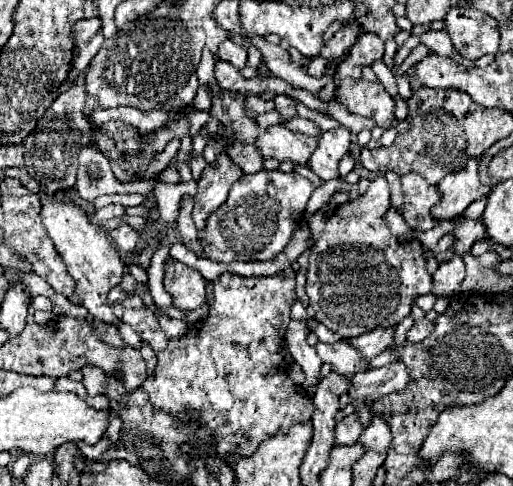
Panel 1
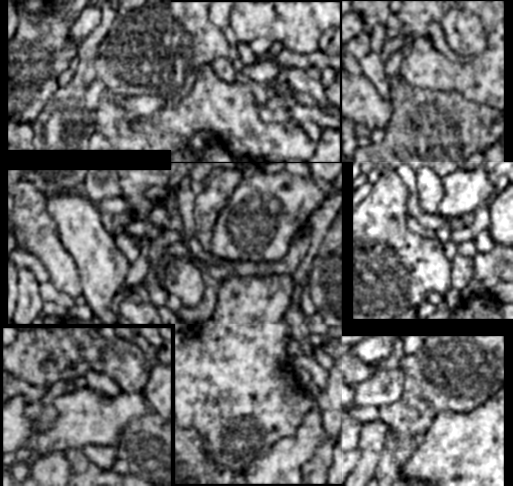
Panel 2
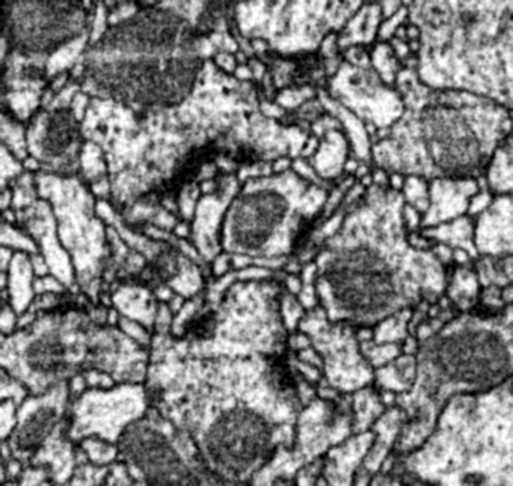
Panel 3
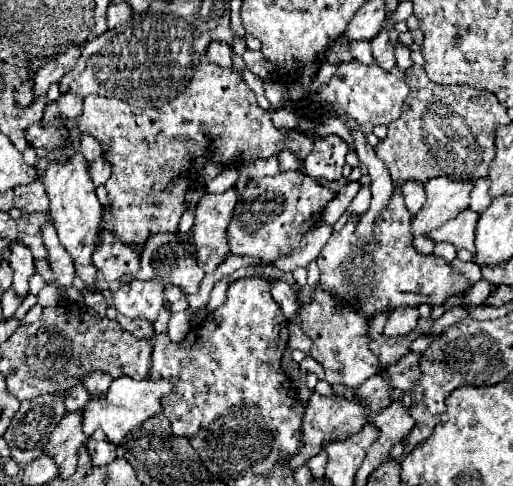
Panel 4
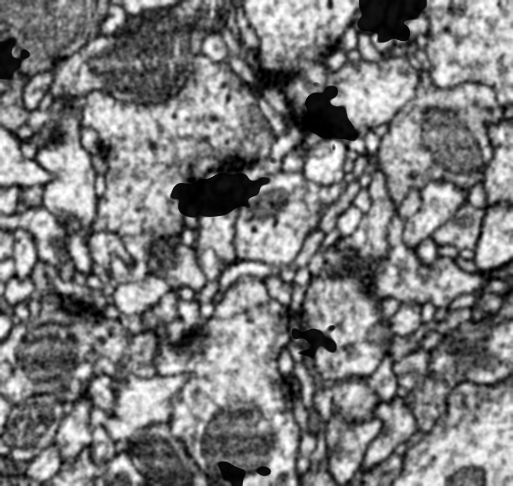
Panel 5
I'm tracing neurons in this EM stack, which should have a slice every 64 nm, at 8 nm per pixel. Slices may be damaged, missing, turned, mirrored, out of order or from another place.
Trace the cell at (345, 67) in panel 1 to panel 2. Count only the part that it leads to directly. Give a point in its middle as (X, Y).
(359, 47)

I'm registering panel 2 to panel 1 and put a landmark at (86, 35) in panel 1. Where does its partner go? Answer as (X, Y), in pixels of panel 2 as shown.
(94, 23)

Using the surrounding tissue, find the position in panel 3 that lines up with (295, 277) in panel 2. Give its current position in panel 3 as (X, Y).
(295, 276)

